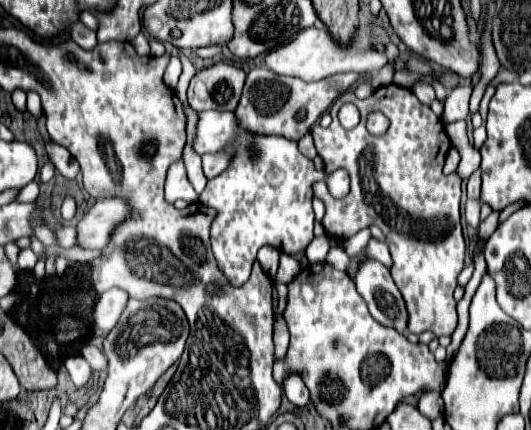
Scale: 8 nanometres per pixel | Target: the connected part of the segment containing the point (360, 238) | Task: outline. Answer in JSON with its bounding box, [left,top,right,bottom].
[345,228,371,257]

